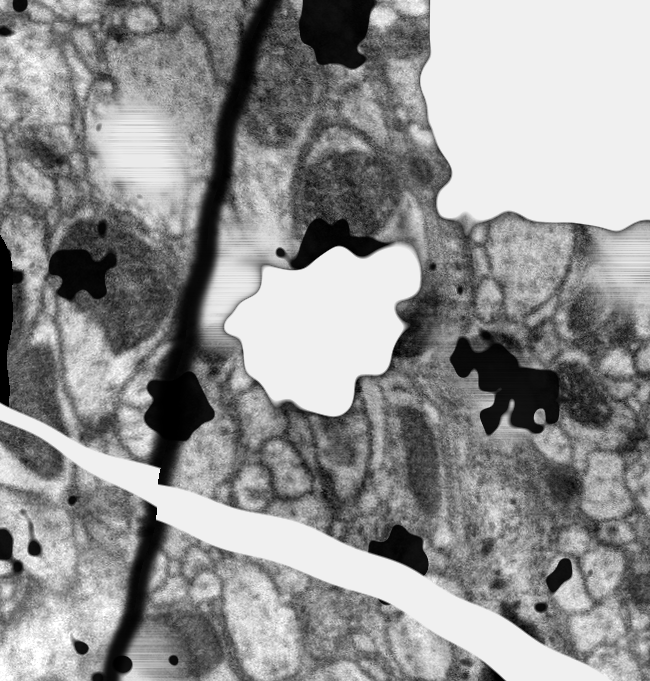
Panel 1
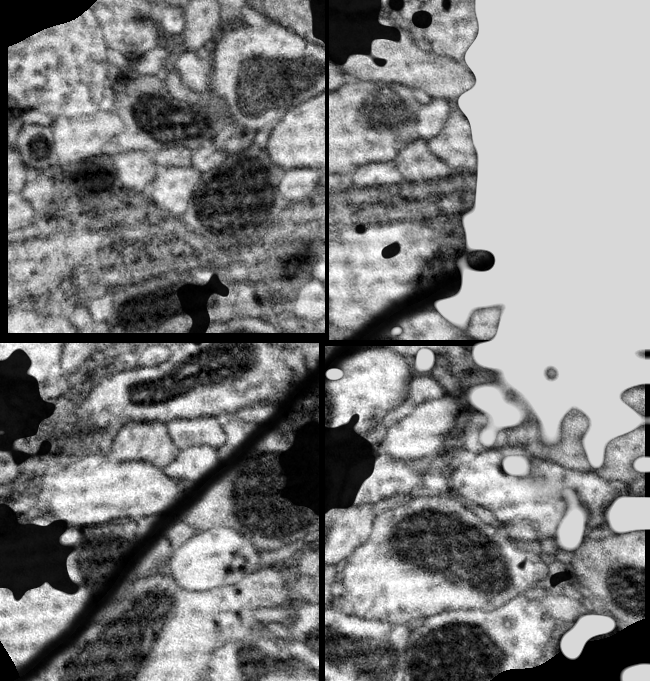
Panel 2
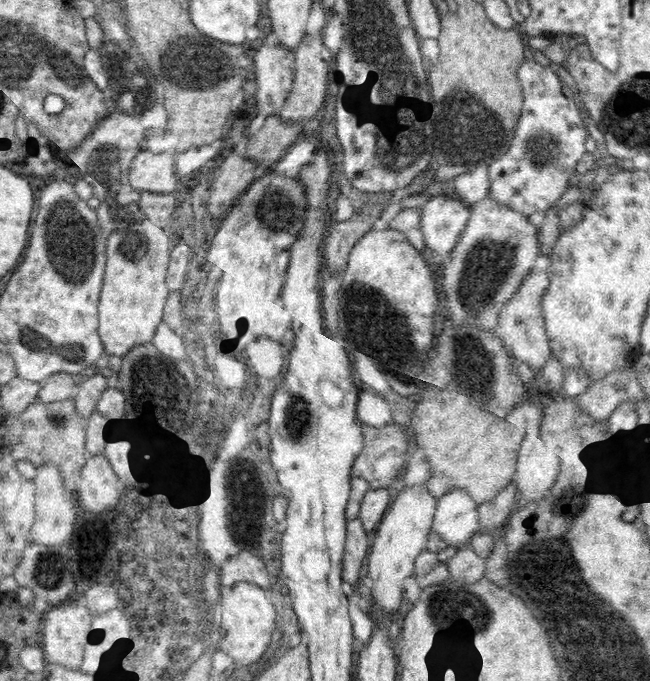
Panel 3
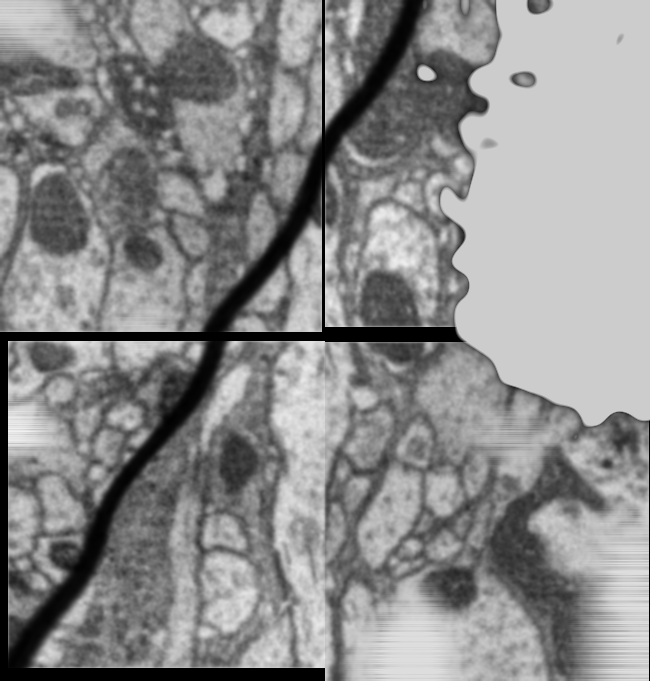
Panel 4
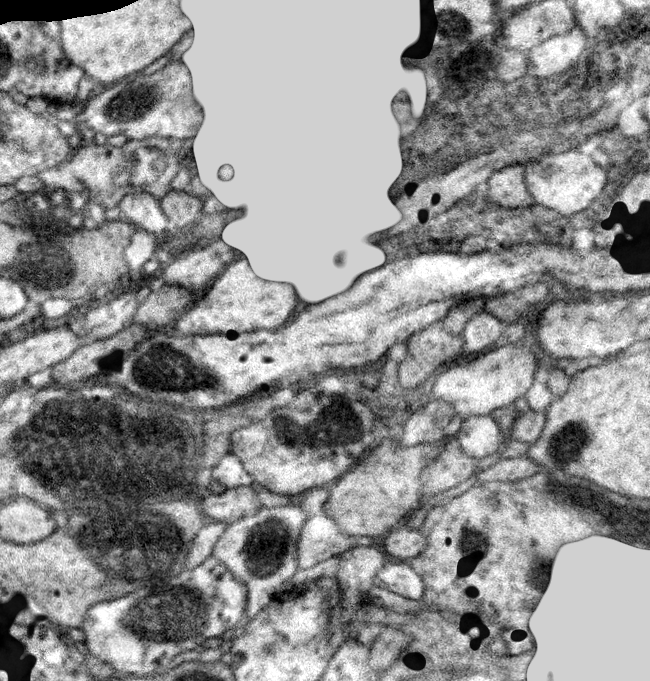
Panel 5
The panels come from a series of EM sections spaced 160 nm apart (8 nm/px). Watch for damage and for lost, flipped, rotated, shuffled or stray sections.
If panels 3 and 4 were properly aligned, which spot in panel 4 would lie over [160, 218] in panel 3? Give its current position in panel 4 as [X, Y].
[194, 237]

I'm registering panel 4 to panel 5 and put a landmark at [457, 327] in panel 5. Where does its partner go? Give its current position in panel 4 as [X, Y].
[344, 464]

